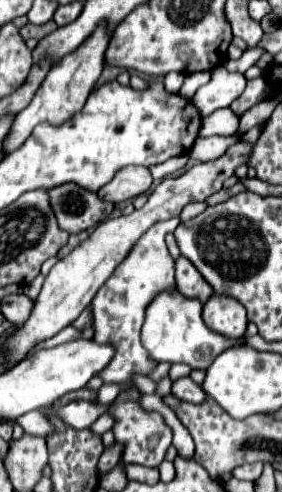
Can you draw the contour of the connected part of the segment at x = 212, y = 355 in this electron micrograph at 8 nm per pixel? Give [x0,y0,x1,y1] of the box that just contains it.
[142,287,246,369]

